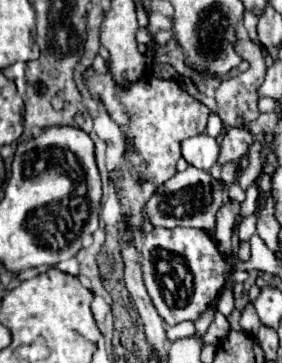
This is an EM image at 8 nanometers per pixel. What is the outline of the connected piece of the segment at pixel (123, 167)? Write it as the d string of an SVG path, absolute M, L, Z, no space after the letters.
M86 68L82 78L92 98L106 108L110 118L120 126L124 140L132 146L124 152L118 164L116 196L122 208L122 222L126 224L126 228L140 234L142 224L148 220L144 212L146 202L160 184L164 184L168 178L176 174L180 142L184 138L206 132L210 110L200 100L190 96L186 90L182 90L180 82L172 78L166 80L150 74L128 86L120 86L112 78L110 70L106 74L98 74L94 68Z

